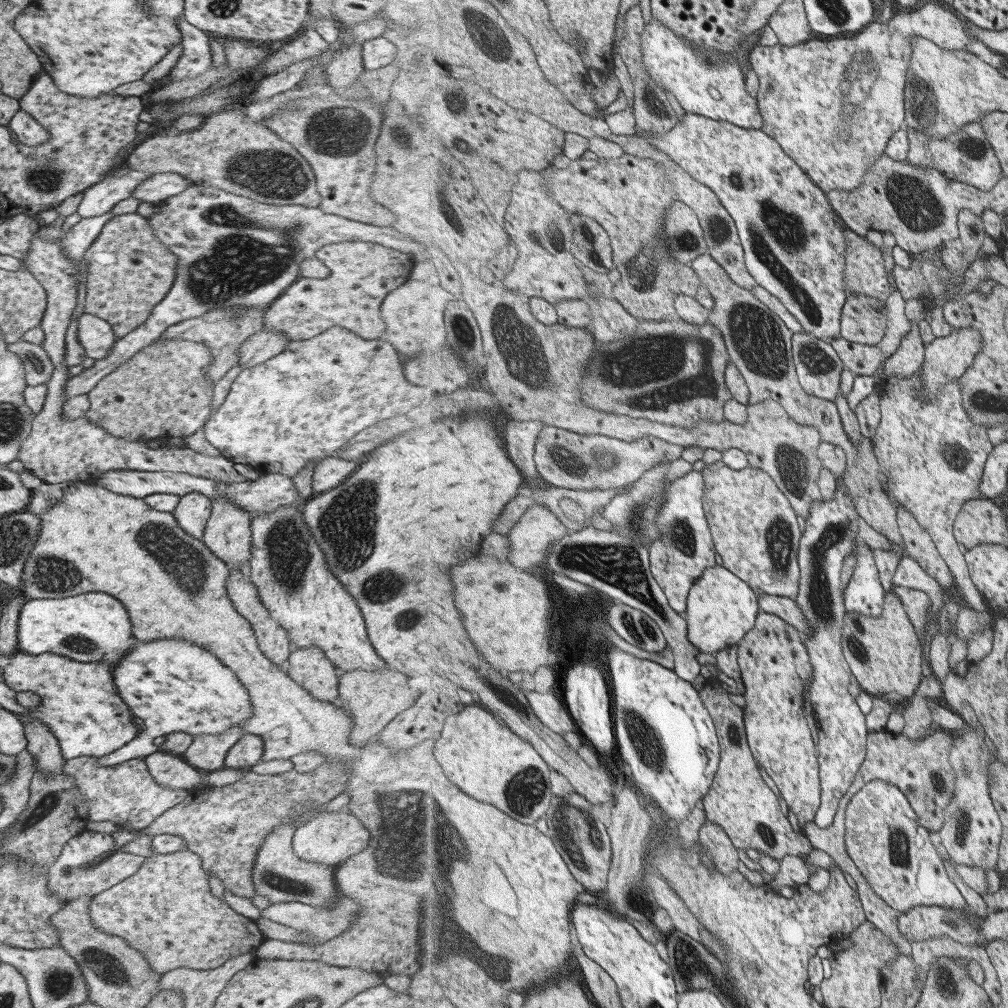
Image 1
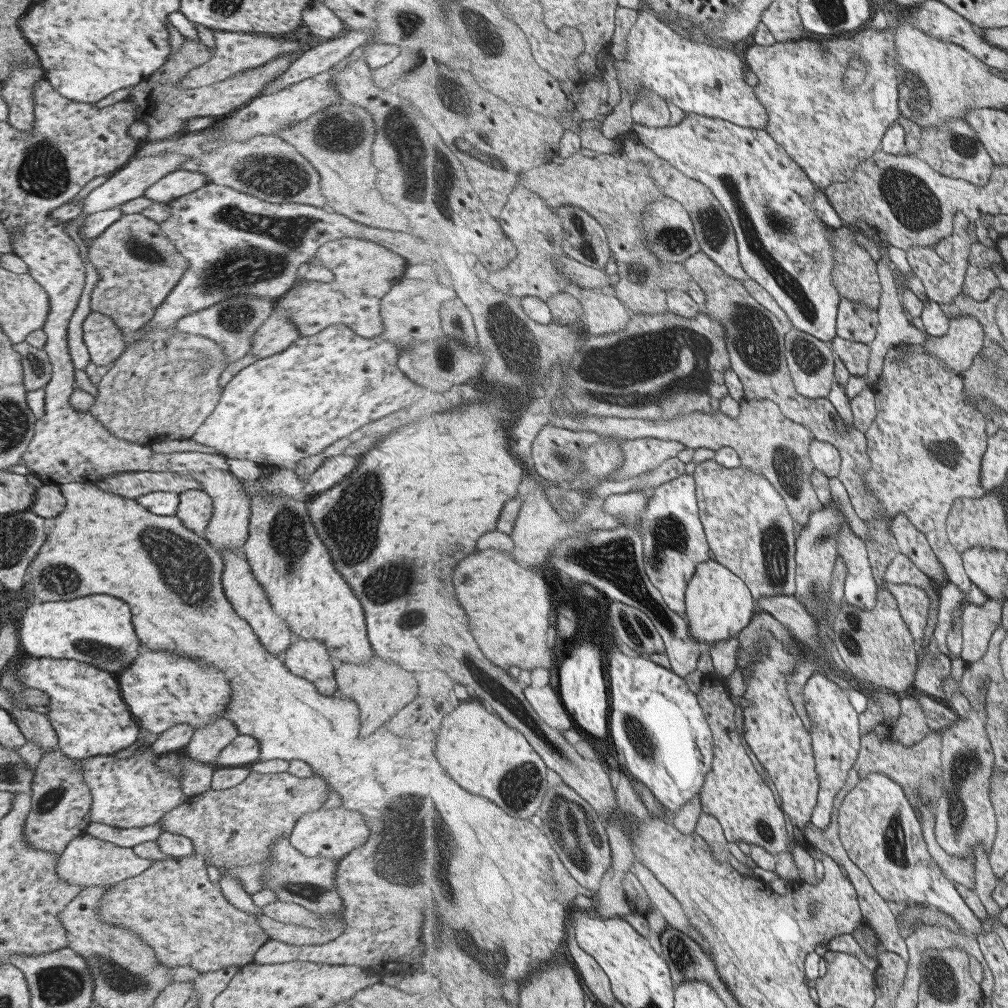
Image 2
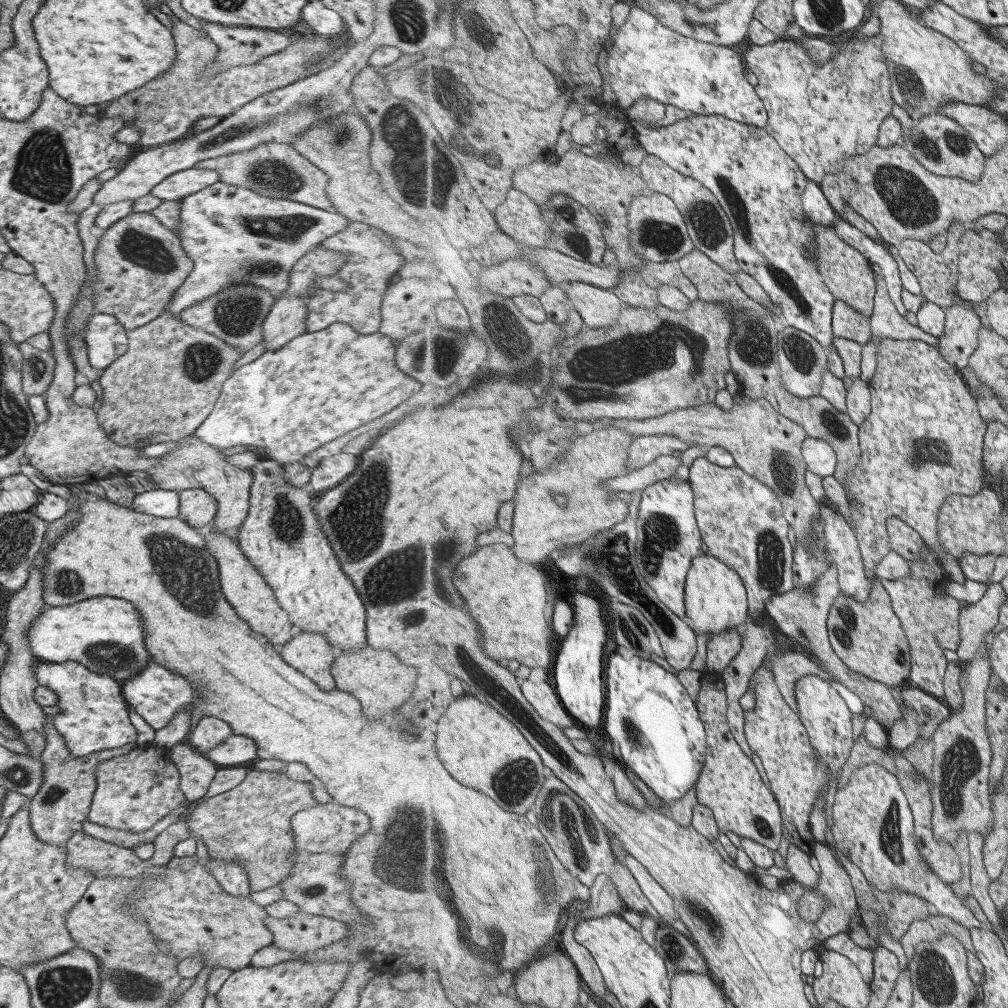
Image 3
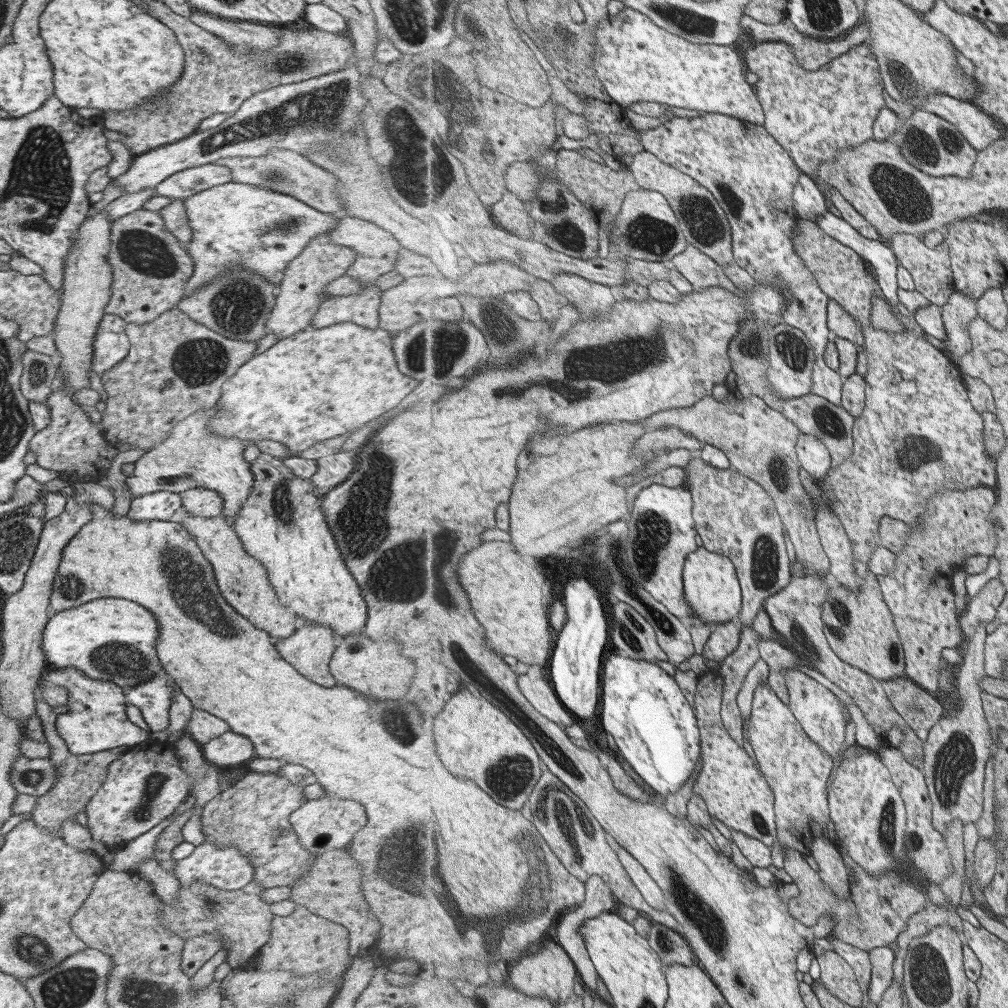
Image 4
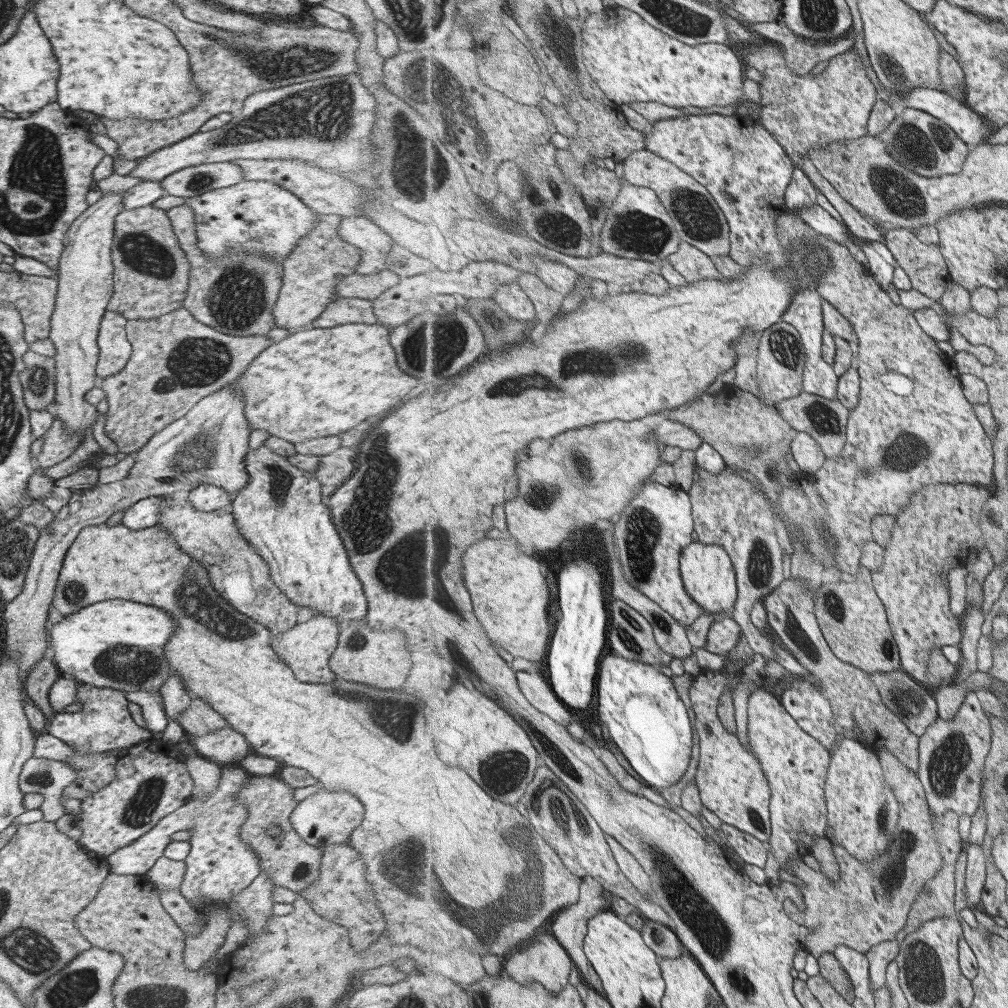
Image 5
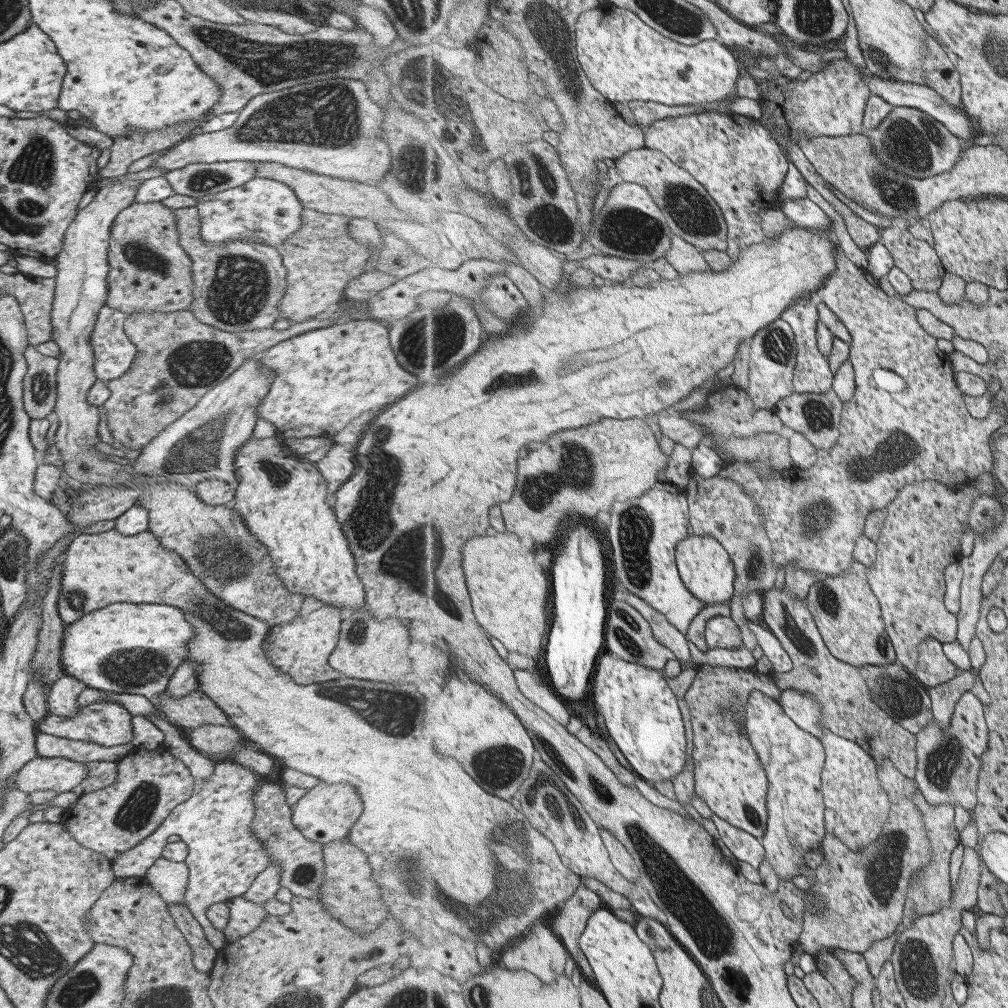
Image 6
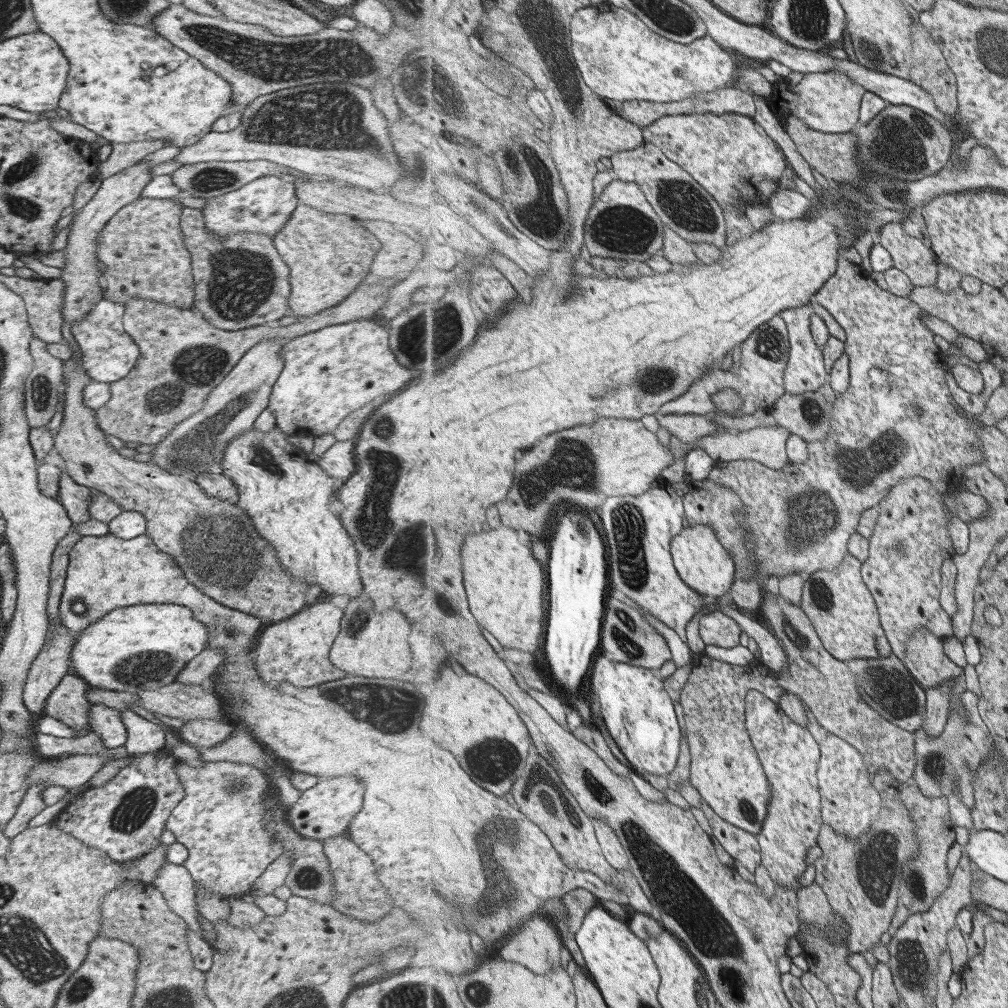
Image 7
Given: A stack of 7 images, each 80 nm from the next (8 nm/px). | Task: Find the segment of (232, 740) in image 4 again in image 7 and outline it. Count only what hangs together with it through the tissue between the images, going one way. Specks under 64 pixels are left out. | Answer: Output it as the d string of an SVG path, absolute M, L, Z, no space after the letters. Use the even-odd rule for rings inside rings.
M195 719L179 727L179 738L188 745L211 748L232 734L233 725L217 720Z

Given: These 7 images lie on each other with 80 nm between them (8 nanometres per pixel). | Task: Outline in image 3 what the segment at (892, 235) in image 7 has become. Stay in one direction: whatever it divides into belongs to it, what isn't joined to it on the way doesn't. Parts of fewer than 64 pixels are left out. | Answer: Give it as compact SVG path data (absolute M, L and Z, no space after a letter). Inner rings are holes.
M954 220L949 226L949 230L945 234L946 243L940 253L933 252L933 248L929 248L928 244L915 239L907 239L901 243L896 249L908 264L908 267L917 275L920 280L923 292L922 294L928 301L947 308L953 306L953 302L959 298L959 240L965 230L968 230L968 224L964 224L958 220Z

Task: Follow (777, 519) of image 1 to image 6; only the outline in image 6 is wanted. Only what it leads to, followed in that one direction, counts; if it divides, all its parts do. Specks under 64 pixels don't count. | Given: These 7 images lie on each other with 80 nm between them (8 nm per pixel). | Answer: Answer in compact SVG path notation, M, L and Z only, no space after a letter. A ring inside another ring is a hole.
M698 475L697 478L692 478L691 482L689 483L689 486L687 487L687 496L689 500L689 506L690 506L690 515L692 516L692 522L691 522L691 528L692 532L694 534L697 534L699 536L705 536L708 534L709 536L716 537L718 541L726 549L728 549L730 556L733 559L734 564L736 565L736 596L731 600L731 616L733 617L733 620L741 627L742 630L742 637L744 638L744 646L746 646L747 649L754 649L754 648L760 648L759 642L758 642L758 636L752 631L752 628L750 627L750 620L748 619L748 616L746 614L746 606L744 605L744 594L748 594L748 592L754 592L754 590L759 590L761 592L770 591L773 586L775 586L775 582L777 582L777 576L779 576L779 570L778 566L776 565L776 562L774 561L774 544L773 540L770 539L770 536L768 534L767 526L768 526L768 520L764 516L764 512L762 511L762 506L749 494L746 493L746 490L744 489L744 486L742 484L739 484L736 480L722 477L721 475L714 476L713 478L705 478L701 475Z

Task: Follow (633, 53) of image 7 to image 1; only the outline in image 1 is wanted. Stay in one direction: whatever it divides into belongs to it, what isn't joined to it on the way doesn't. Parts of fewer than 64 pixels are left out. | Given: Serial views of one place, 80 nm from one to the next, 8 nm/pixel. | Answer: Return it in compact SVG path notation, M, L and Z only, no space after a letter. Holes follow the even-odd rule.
M651 18L641 33L642 61L657 88L673 94L686 112L708 116L711 121L725 120L743 128L762 129L764 115L759 100L755 100L745 88L745 74L733 55L707 55L703 49L693 47L673 29Z

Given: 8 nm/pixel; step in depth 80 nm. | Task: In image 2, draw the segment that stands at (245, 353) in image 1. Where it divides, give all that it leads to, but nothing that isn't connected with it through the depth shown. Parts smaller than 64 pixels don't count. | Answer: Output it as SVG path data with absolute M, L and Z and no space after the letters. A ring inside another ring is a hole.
M274 304L268 318L252 334L249 351L257 359L267 358L285 350L297 337L296 326L290 322L288 312Z

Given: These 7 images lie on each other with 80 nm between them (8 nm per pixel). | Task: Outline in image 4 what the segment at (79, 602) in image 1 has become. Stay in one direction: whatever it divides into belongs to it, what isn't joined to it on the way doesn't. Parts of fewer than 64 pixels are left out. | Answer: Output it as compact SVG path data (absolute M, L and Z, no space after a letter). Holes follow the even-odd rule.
M89 600L76 607L49 612L41 631L41 651L49 666L75 668L85 678L105 680L126 691L164 674L153 649L158 635L156 622L148 610L129 600Z

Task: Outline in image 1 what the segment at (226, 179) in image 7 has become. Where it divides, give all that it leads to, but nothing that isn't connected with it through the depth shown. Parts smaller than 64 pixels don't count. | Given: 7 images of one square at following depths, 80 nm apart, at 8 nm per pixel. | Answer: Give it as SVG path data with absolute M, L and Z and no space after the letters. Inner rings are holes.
M153 173L149 180L143 180L133 190L133 199L143 203L161 203L169 196L175 196L183 192L185 188L191 188L195 183L175 173Z

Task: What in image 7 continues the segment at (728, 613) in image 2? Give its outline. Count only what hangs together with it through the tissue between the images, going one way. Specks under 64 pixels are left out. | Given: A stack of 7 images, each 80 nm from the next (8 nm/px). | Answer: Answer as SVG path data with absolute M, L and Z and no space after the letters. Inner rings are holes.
M687 524L683 532L677 535L672 541L672 555L676 569L683 577L684 581L697 592L705 596L719 598L729 593L736 578L736 561L733 560L732 553L728 547L719 539L714 528L708 524Z

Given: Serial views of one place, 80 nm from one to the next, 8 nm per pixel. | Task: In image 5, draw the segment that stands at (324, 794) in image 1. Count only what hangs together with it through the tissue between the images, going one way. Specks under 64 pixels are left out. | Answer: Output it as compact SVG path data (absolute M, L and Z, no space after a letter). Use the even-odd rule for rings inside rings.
M250 775L243 788L234 793L234 800L246 810L245 820L238 828L239 837L256 854L260 873L266 874L273 886L288 888L298 896L299 892L317 880L322 851L303 842L288 821L298 803L293 796L295 791L281 779Z

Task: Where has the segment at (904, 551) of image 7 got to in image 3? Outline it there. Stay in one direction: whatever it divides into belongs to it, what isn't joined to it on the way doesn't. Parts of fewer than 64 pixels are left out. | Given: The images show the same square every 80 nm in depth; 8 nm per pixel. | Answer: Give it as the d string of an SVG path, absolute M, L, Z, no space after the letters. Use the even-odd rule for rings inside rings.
M985 486L975 496L951 495L940 510L940 539L944 549L961 559L966 552L980 555L1003 555L1006 538L1002 526L1004 504L999 494ZM926 545L924 558L909 560L912 573L899 580L882 579L883 586L889 591L893 608L901 619L911 648L911 677L909 684L923 689L931 695L945 696L945 672L949 662L945 656L947 648L957 651L962 640L960 618L963 604L949 596L946 588L952 582L943 562L935 549Z

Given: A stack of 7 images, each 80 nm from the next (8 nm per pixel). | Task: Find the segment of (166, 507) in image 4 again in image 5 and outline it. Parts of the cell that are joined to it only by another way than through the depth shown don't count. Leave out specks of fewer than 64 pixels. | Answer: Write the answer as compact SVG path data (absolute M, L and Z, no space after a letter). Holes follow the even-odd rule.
M145 497L135 501L124 510L121 523L132 531L155 525L158 521L158 512L166 507L166 500L162 497Z

